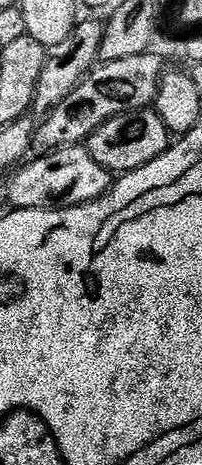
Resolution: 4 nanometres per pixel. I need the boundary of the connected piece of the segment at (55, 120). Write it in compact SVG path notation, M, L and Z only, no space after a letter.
M147 53L124 57L124 61L99 62L82 84L37 124L34 147L42 153L58 147L76 147L85 144L90 135L112 117L147 110L158 93L158 80L164 71L164 67L154 63L152 56Z

